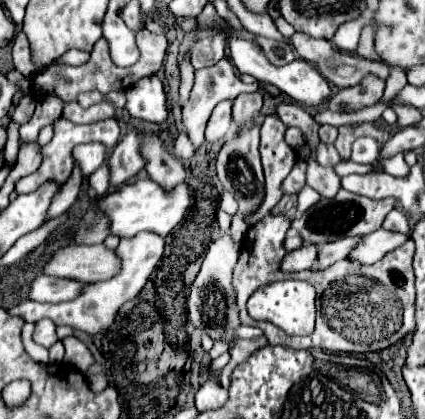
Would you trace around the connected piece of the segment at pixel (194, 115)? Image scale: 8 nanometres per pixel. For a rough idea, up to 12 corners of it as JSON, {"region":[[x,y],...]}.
{"region":[[230,58],[196,70],[184,128],[198,148],[214,106],[240,92],[244,84]]}

